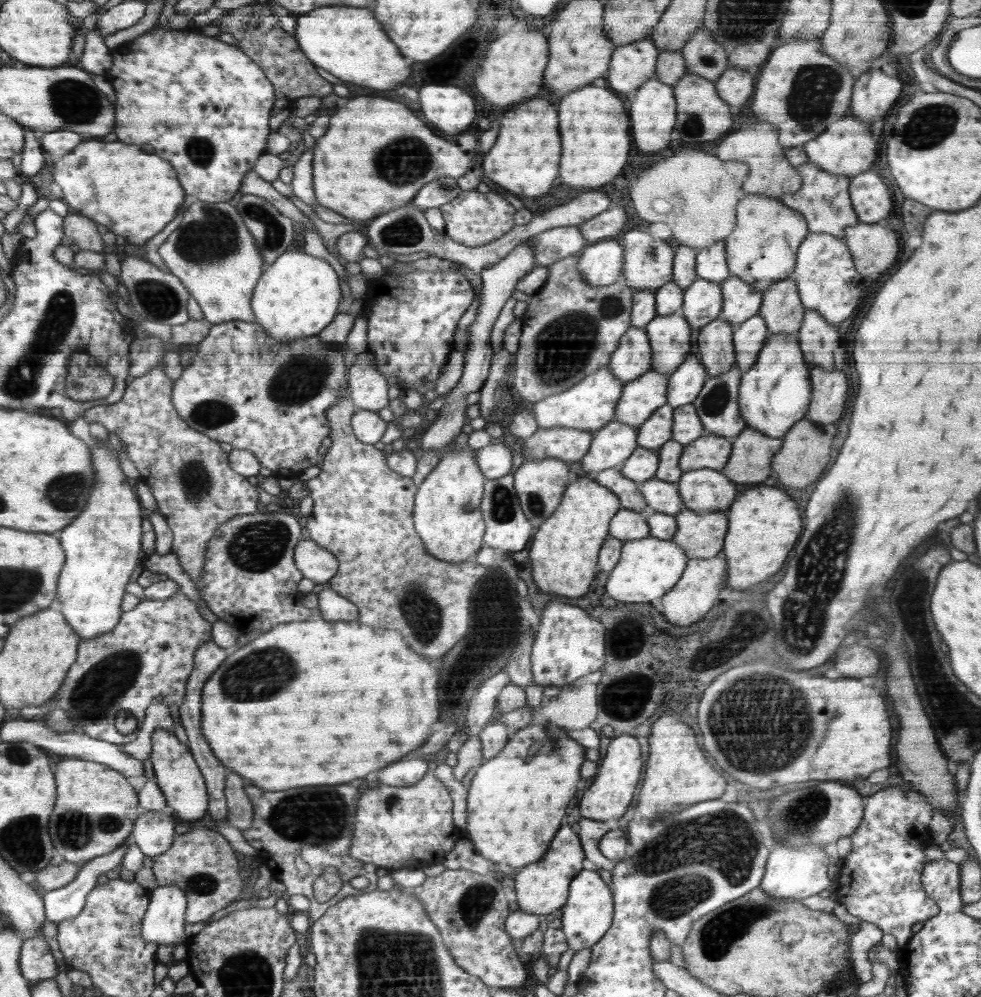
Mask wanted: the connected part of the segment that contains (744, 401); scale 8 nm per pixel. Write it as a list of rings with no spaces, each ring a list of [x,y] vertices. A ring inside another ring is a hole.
[[[797,334],[769,335],[755,364],[740,379],[739,413],[747,427],[766,437],[783,439],[794,424],[804,419],[809,409],[812,394],[809,372]]]

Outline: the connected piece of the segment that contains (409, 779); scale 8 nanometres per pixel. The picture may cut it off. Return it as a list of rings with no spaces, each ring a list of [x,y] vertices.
[[[422,758],[394,762],[394,766],[386,766],[386,770],[378,772],[378,780],[388,786],[410,786],[417,784],[429,773],[428,762]]]

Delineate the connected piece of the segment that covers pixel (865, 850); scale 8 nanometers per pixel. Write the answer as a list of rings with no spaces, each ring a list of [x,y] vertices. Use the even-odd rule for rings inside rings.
[[[886,787],[876,790],[866,798],[866,812],[858,828],[849,835],[852,839],[852,851],[844,858],[844,866],[836,876],[837,889],[833,897],[837,904],[843,904],[848,914],[878,926],[884,935],[891,934],[898,941],[898,949],[903,949],[913,936],[912,927],[916,922],[924,922],[938,915],[939,907],[932,898],[925,893],[921,883],[921,874],[928,858],[924,850],[932,844],[929,829],[930,819],[934,813],[932,805],[916,791],[902,791],[900,787]]]

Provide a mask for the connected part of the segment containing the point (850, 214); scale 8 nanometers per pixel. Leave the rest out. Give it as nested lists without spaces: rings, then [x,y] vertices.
[[[809,161],[798,168],[798,173],[802,177],[801,187],[794,194],[785,194],[780,201],[805,217],[809,233],[824,233],[837,237],[842,235],[846,227],[859,223],[849,197],[849,176],[830,174]]]

